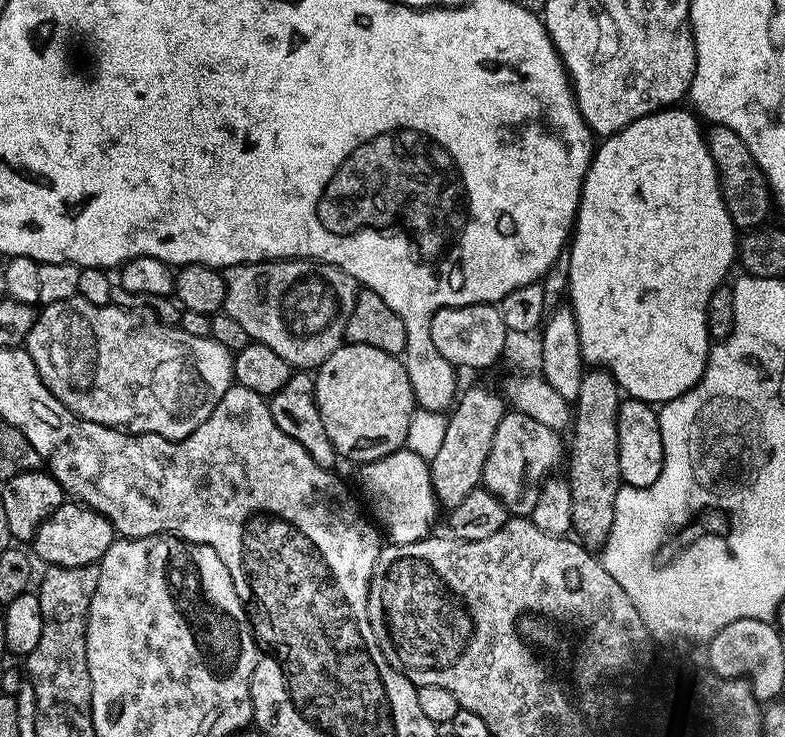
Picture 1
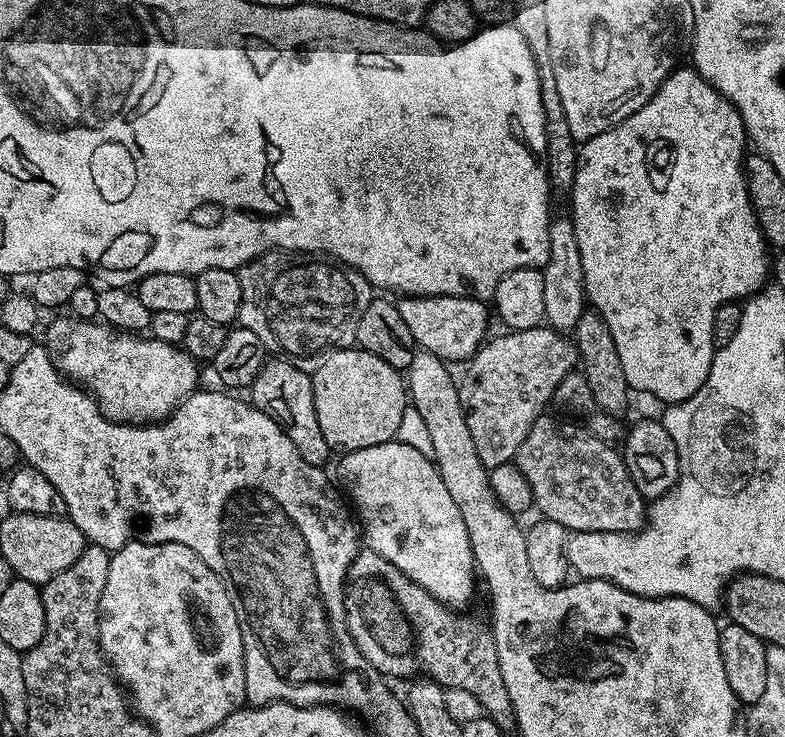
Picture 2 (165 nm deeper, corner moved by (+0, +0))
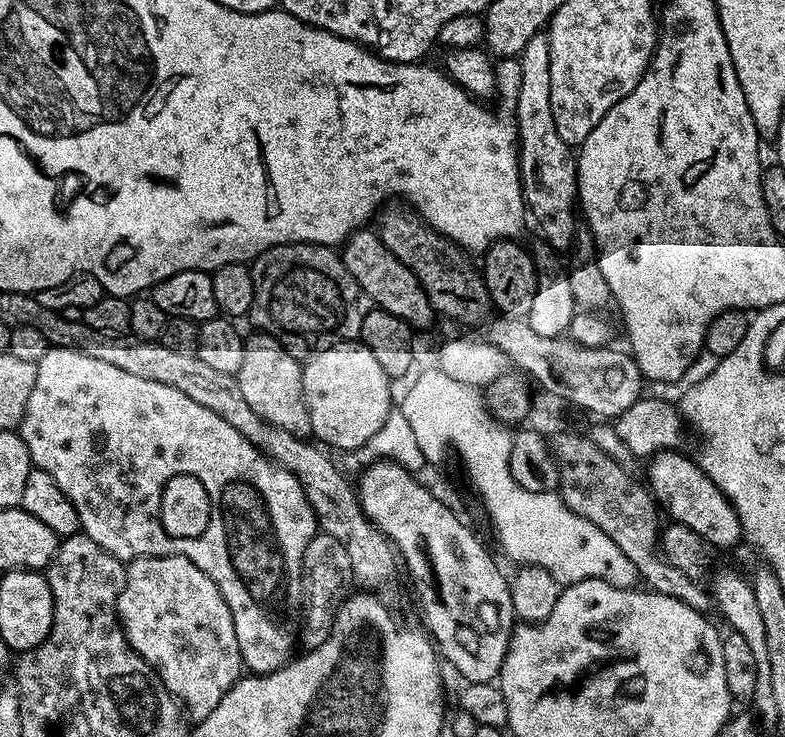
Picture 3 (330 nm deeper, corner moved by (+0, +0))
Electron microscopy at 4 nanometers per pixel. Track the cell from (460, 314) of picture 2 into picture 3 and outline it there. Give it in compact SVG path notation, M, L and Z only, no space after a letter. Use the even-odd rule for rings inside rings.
M357 230L344 242L340 250L343 264L375 307L394 314L413 329L426 327L434 317L434 309L418 278L414 278L405 264L398 262L396 255L385 246L375 231L368 231Z

